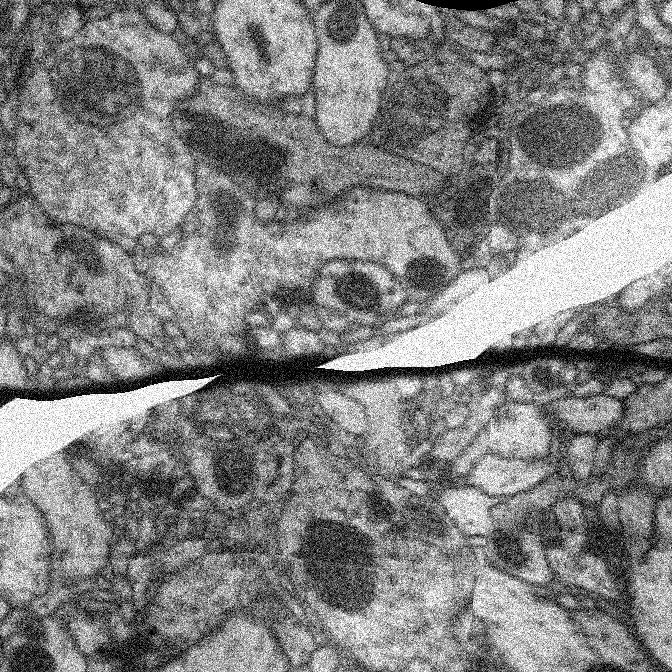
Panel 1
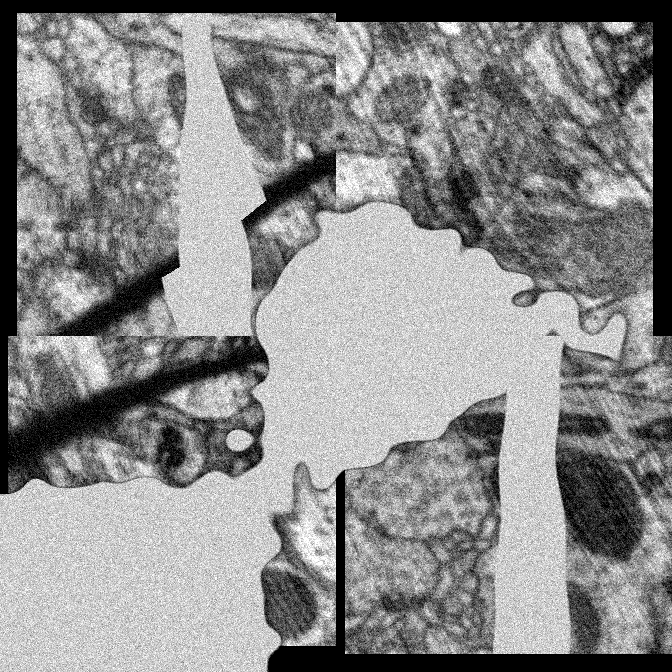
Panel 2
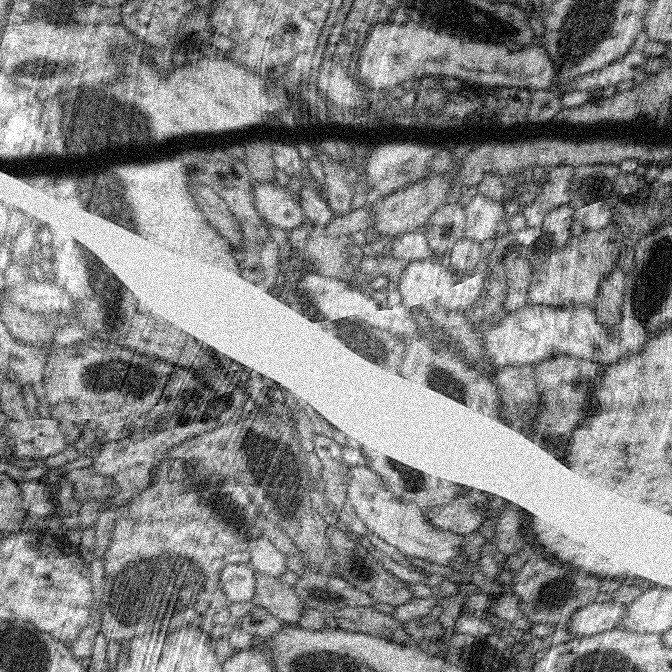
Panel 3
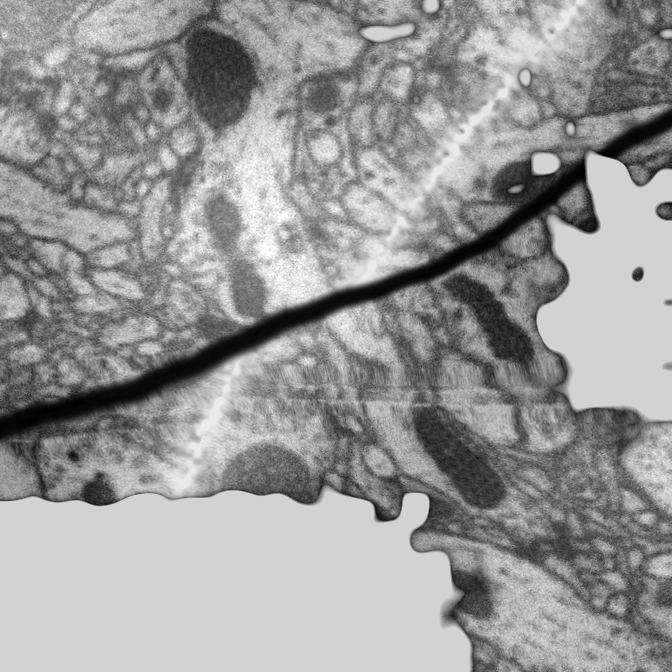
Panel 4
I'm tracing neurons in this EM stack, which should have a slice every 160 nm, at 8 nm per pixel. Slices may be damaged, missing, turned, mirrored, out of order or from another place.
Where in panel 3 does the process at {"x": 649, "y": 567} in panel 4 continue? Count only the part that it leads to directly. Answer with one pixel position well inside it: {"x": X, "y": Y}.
{"x": 594, "y": 619}

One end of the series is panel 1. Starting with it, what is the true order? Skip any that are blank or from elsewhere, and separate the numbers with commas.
1, 2, 3, 4

